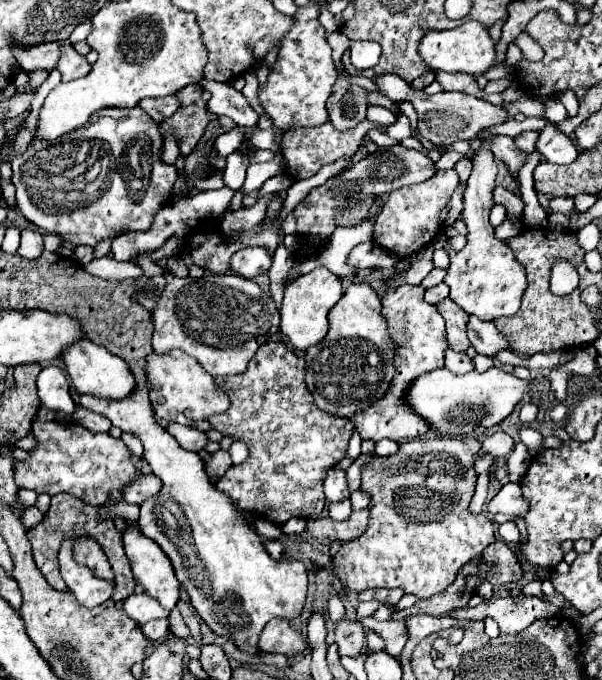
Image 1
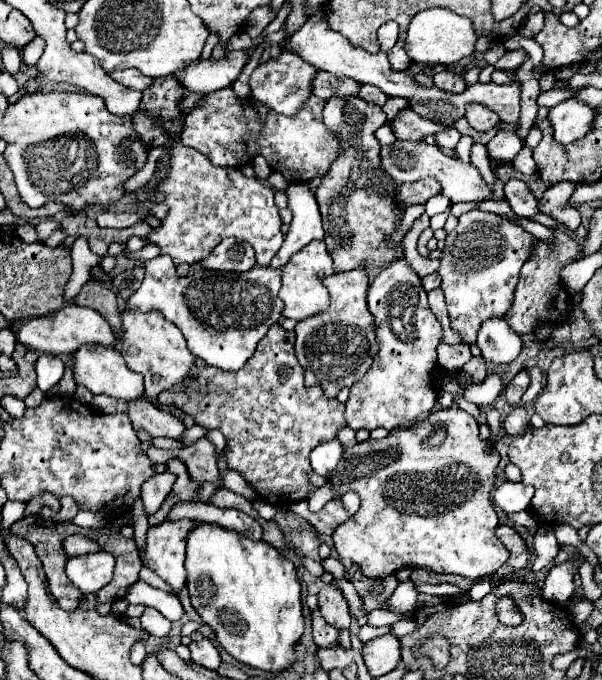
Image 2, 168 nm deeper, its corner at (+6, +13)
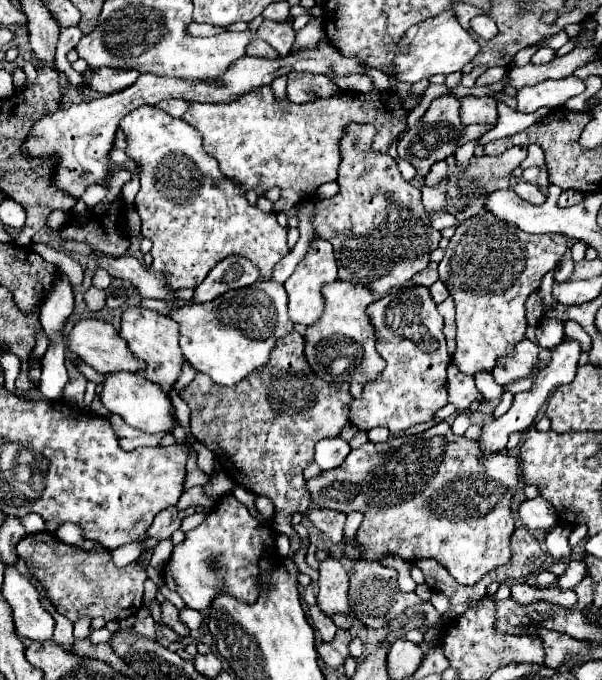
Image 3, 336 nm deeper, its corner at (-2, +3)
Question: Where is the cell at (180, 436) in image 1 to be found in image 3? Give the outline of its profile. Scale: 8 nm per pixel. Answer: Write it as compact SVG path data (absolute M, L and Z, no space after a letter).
M108 414L106 418L114 426L114 432L118 432L118 444L126 452L130 452L134 448L142 448L142 446L158 446L160 438L164 436L164 434L146 434L142 430L136 430L132 426L128 426L126 422L122 422L122 418L118 418L114 414Z

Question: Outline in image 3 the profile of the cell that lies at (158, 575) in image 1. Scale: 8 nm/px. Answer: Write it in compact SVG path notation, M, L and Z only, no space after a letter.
M226 494L206 520L198 528L186 532L182 544L174 546L164 570L164 582L194 610L208 608L212 600L224 592L240 602L254 604L262 592L262 574L276 570L280 562L274 540L276 536L270 526L252 516L232 494Z

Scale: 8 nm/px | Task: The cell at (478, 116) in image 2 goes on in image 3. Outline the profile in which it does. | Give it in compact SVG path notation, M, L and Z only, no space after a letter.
M464 96L460 98L462 124L494 124L496 122L496 100L492 96Z

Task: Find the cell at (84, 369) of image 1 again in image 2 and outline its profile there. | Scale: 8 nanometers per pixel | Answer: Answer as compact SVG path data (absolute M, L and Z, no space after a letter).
M86 344L86 346L78 348L72 354L72 358L74 358L74 366L72 366L74 382L78 386L86 386L92 394L106 394L106 396L120 398L120 400L132 400L144 392L142 376L128 370L122 354L116 352L114 348L102 348L100 344L96 344L96 346Z

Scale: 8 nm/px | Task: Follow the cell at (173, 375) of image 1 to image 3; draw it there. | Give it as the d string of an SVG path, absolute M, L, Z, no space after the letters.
M128 306L122 312L120 320L120 336L128 342L128 348L142 358L148 366L142 372L150 382L156 382L162 386L162 390L170 390L170 386L178 380L182 370L182 350L178 346L178 324L170 316L162 316L154 310L138 306Z

